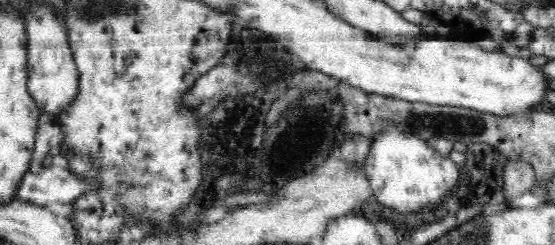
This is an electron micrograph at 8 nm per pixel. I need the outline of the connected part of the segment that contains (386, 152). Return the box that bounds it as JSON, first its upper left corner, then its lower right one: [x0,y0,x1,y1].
[364,125,461,215]

